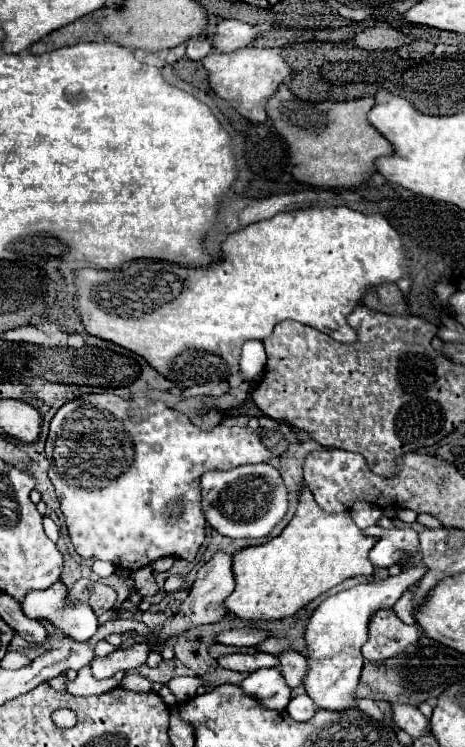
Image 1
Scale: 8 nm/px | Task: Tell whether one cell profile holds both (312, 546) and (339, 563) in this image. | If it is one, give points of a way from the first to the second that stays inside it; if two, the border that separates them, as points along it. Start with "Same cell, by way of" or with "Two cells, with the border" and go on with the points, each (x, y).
Same cell, by way of (327, 551)

